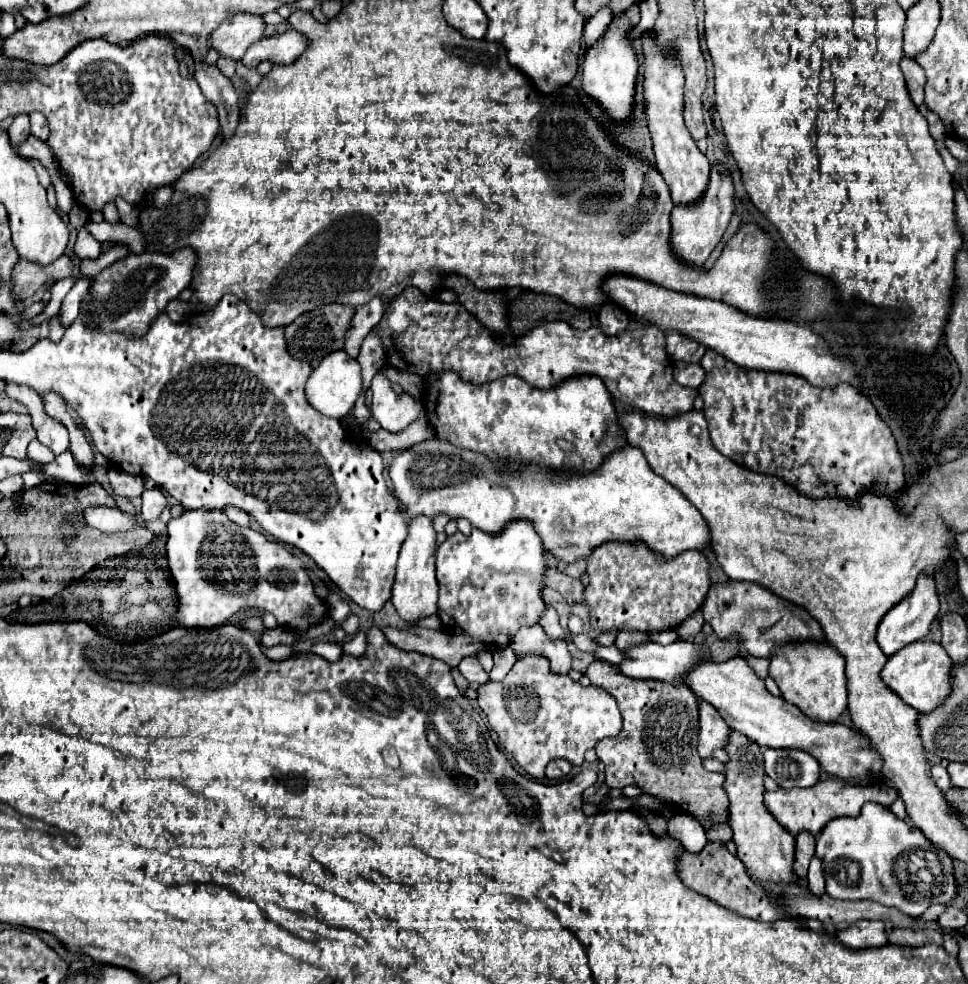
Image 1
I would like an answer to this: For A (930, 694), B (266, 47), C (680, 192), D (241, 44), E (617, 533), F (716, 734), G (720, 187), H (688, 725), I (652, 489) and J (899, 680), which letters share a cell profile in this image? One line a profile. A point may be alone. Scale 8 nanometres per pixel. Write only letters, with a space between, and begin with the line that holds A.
A J
B
C
D
E I
F
G
H

